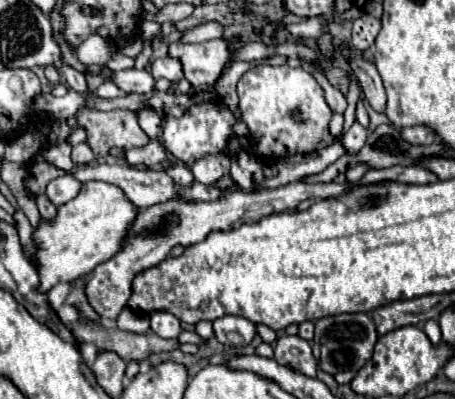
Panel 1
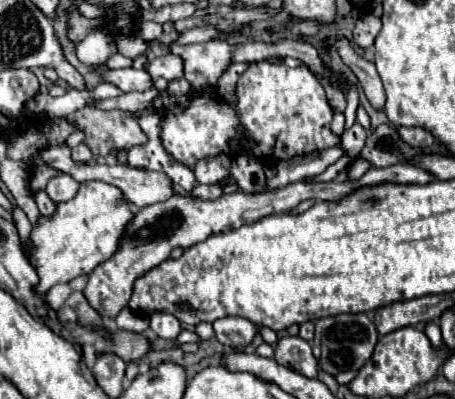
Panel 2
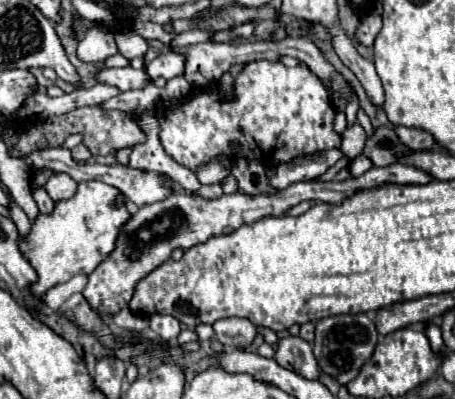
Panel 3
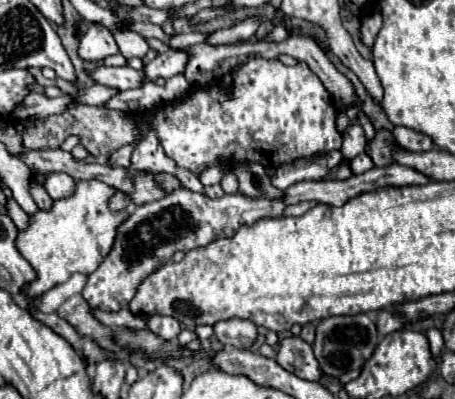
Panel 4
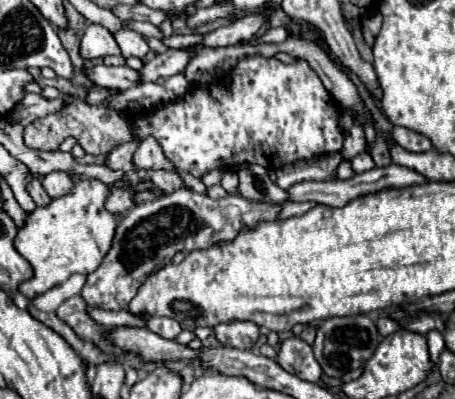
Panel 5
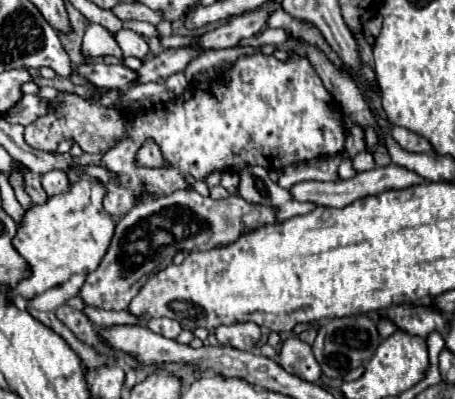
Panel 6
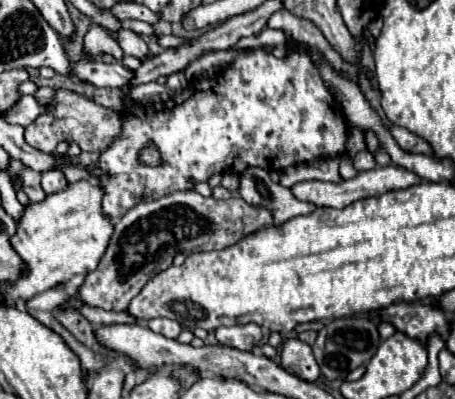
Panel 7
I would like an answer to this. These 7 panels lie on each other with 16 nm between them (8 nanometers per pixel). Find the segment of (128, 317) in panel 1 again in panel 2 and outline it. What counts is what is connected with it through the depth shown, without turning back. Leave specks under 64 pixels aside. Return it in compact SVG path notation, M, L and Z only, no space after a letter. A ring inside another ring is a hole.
M124 308L124 310L114 318L114 324L116 324L120 330L128 330L128 332L136 332L136 334L146 332L148 326L150 326L148 316L134 314L130 308Z

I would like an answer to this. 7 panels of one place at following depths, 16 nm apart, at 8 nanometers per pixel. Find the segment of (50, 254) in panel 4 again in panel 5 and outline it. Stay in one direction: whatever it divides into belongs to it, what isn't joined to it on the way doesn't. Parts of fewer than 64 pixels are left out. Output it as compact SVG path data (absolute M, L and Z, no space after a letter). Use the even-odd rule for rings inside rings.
M78 180L72 194L54 198L50 206L36 208L28 214L26 228L18 230L16 250L34 268L34 278L24 282L18 292L26 298L36 298L46 290L66 282L72 274L90 274L100 266L100 260L112 246L116 224L126 214L114 214L106 210L106 198L110 188L100 180Z

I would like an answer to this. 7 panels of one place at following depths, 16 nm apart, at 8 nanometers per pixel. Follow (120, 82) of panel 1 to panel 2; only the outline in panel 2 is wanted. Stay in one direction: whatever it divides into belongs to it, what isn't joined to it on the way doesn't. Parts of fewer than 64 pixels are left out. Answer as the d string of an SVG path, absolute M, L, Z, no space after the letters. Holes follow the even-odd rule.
M124 68L124 70L102 70L100 76L106 82L116 84L124 92L144 92L154 86L152 76L146 70L136 70L136 68Z

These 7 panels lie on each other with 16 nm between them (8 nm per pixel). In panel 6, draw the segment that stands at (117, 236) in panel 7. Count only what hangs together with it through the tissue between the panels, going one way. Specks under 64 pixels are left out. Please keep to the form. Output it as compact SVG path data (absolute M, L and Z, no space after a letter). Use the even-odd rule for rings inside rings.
M188 188L176 190L156 200L140 202L118 220L106 256L102 258L100 266L86 276L80 296L88 306L96 306L102 310L126 310L148 276L160 272L160 268L166 268L176 252L184 248L190 248L194 252L230 244L232 240L236 240L236 236L240 236L240 232L258 228L260 224L272 222L274 218L276 208L246 202L238 194L222 200L212 200ZM256 208L260 208L260 214L248 220L248 214L252 214Z

